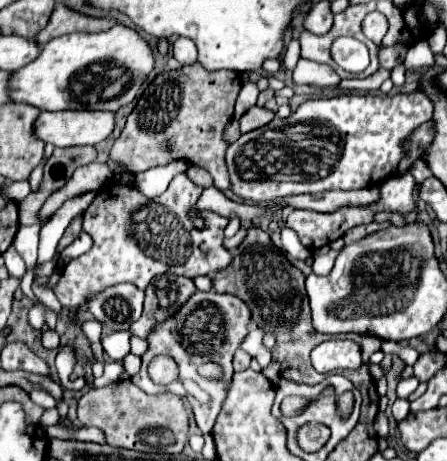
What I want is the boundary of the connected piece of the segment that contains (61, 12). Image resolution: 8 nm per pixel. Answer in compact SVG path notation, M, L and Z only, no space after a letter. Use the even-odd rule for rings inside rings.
M58 4L52 12L52 18L48 22L48 26L44 30L40 30L40 34L36 36L36 42L44 46L44 42L50 42L52 38L64 36L64 34L72 34L72 32L100 32L100 30L108 30L116 24L114 18L94 18L94 16L86 16L80 14L64 4Z

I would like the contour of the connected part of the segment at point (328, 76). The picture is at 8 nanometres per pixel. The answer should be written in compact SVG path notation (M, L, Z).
M300 58L294 68L294 84L316 84L316 86L338 86L338 74L324 64L316 64L312 60Z

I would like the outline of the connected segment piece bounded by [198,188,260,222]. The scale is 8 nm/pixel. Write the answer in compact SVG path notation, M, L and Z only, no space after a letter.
M206 188L200 196L200 208L202 210L210 210L210 212L216 212L228 220L232 218L238 218L238 220L252 220L254 216L260 214L258 208L250 206L250 204L238 204L230 198L226 198L218 188Z

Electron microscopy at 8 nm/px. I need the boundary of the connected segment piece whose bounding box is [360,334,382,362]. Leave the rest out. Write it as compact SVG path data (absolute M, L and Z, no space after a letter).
M360 334L360 344L362 344L362 348L366 348L366 362L368 362L370 354L374 354L376 350L380 350L380 346L382 346L382 340L380 340L380 338L376 338L376 336Z

